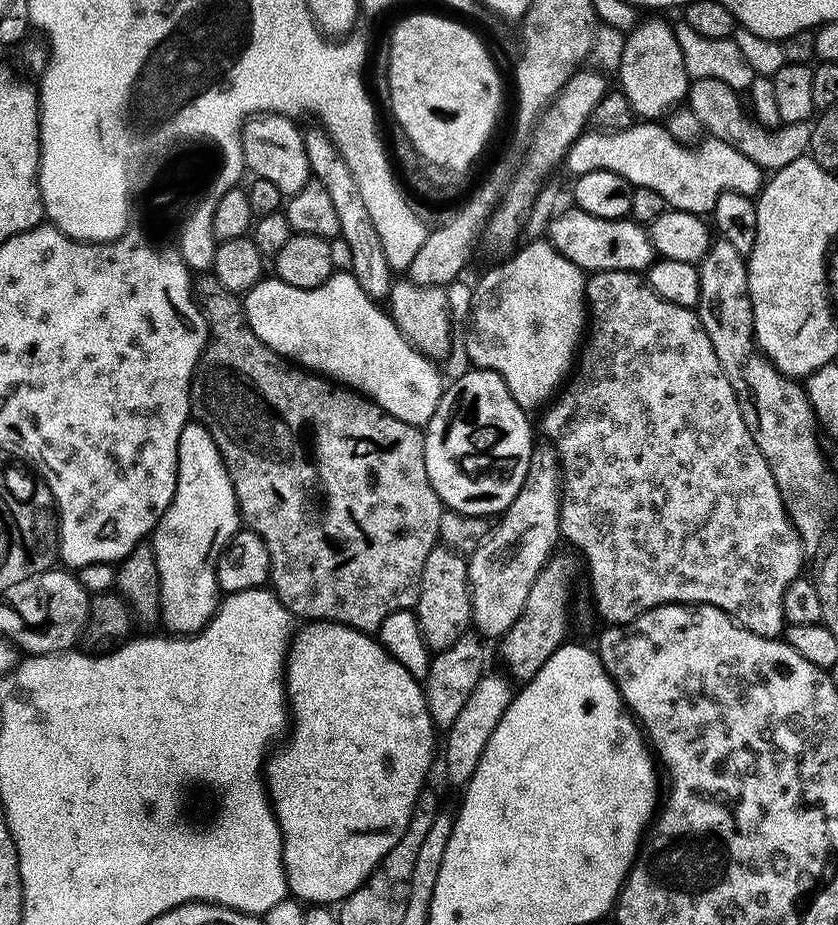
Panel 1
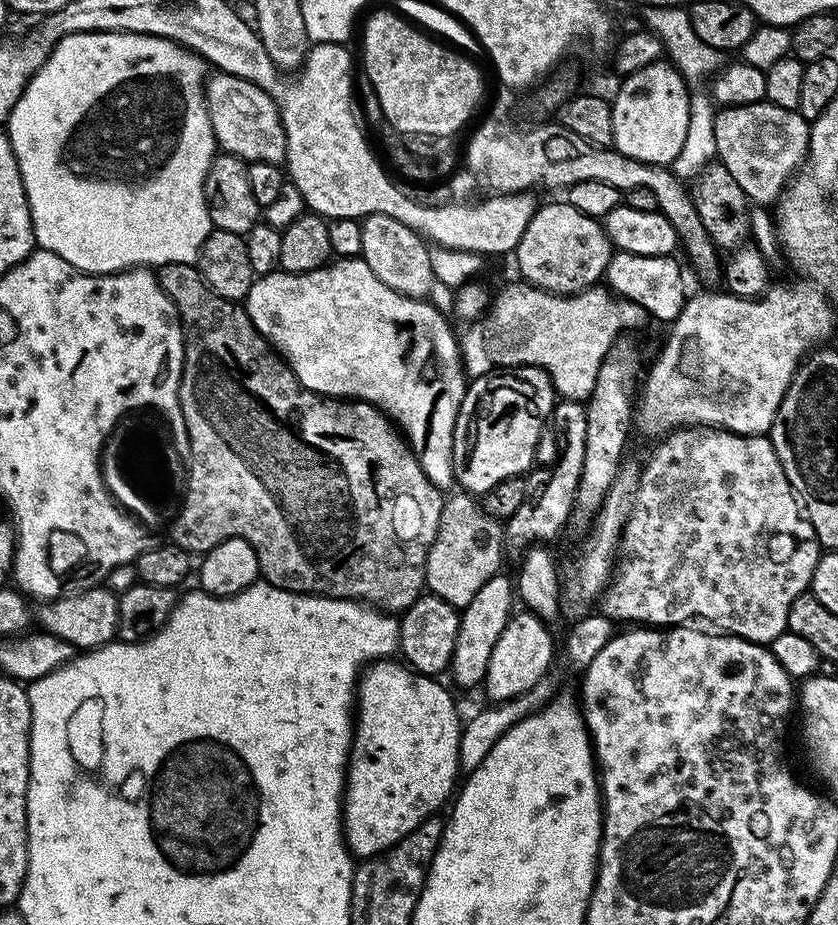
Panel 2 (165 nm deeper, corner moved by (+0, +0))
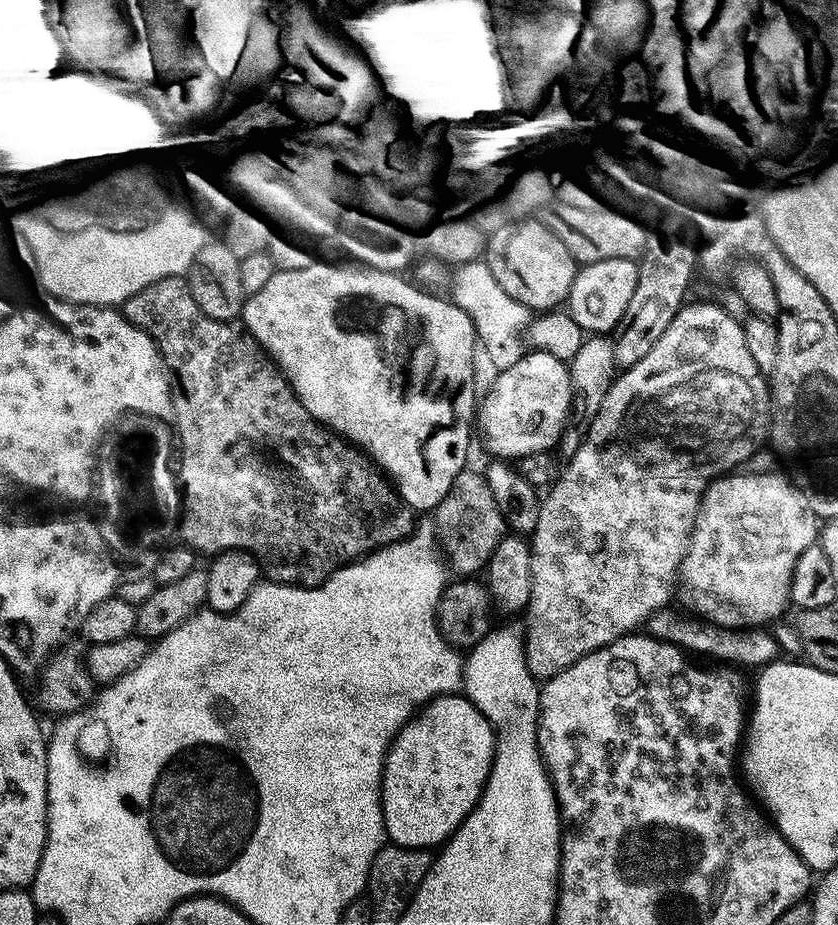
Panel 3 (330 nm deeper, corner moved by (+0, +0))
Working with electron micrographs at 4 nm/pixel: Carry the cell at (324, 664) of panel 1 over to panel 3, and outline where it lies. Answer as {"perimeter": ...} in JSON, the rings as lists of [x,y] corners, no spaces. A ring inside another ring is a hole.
{"perimeter":[[[463,694],[437,696],[404,725],[384,759],[384,831],[393,845],[435,849],[472,813],[496,753],[492,724]]]}

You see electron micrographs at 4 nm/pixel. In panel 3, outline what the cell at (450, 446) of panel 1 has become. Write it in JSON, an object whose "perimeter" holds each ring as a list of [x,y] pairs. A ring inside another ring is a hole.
{"perimeter":[[[528,350],[518,362],[514,362],[514,366],[501,371],[494,390],[482,400],[478,408],[478,432],[484,435],[484,444],[493,452],[493,457],[512,462],[530,454],[555,449],[565,428],[569,427],[573,408],[572,379],[568,373],[568,364],[549,352]]]}

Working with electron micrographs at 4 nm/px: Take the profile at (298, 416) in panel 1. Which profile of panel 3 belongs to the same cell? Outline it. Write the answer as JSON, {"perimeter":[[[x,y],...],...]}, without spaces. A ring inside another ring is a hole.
{"perimeter":[[[167,276],[162,278],[156,284],[151,284],[146,286],[138,294],[134,294],[130,299],[124,301],[122,305],[122,311],[124,317],[128,319],[134,326],[138,326],[144,332],[149,332],[153,340],[156,341],[158,350],[162,354],[164,359],[164,367],[168,369],[169,373],[174,377],[174,391],[172,394],[173,398],[173,410],[174,415],[174,432],[178,437],[178,448],[180,444],[180,470],[178,468],[178,483],[179,487],[182,489],[182,511],[179,518],[178,536],[184,540],[183,543],[187,547],[191,548],[193,552],[197,554],[203,554],[205,552],[208,558],[215,558],[220,555],[221,552],[235,552],[237,550],[241,552],[251,552],[253,556],[258,558],[258,563],[262,569],[263,575],[267,577],[269,581],[273,584],[295,584],[302,588],[319,588],[320,585],[326,583],[328,579],[332,577],[340,568],[347,564],[355,564],[361,558],[368,555],[370,552],[376,551],[377,548],[387,548],[390,544],[396,544],[400,540],[405,540],[407,536],[411,536],[414,529],[417,527],[418,520],[414,515],[414,510],[412,507],[406,503],[398,493],[396,493],[395,487],[391,480],[376,467],[371,456],[367,452],[359,449],[354,444],[349,444],[347,440],[342,436],[336,435],[331,428],[325,428],[321,426],[317,421],[313,420],[312,415],[309,414],[307,410],[302,406],[300,399],[296,397],[296,392],[292,389],[292,385],[289,384],[287,378],[284,377],[283,372],[280,371],[276,366],[276,361],[272,359],[271,356],[265,352],[263,346],[256,341],[248,329],[244,327],[243,323],[233,322],[231,320],[215,320],[210,318],[206,313],[200,309],[198,302],[194,302],[194,294],[190,290],[187,279],[184,276]]]}

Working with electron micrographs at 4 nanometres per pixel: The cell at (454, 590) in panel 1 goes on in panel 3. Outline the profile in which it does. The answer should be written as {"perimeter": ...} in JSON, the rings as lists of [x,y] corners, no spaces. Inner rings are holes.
{"perimeter":[[[480,470],[460,472],[458,478],[454,478],[448,496],[434,509],[434,516],[434,528],[446,557],[447,567],[464,578],[476,574],[479,568],[480,571],[487,569],[488,559],[506,535],[506,521],[487,484],[485,473]]]}

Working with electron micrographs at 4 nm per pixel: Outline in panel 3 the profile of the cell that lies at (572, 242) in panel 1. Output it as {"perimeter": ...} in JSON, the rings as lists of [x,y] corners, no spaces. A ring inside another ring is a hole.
{"perimeter":[[[525,218],[495,229],[491,235],[486,240],[486,263],[510,298],[533,310],[556,310],[567,301],[578,265],[558,234],[538,218]]]}

